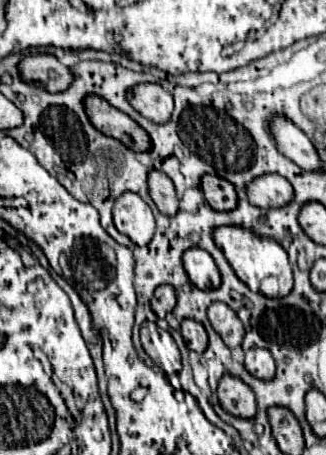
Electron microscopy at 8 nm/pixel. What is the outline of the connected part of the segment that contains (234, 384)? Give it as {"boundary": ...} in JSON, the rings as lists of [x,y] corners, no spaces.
{"boundary":[[[225,375],[219,381],[219,405],[223,411],[227,411],[233,417],[243,417],[243,419],[253,419],[257,413],[257,401],[249,385],[245,385],[241,379]]]}

